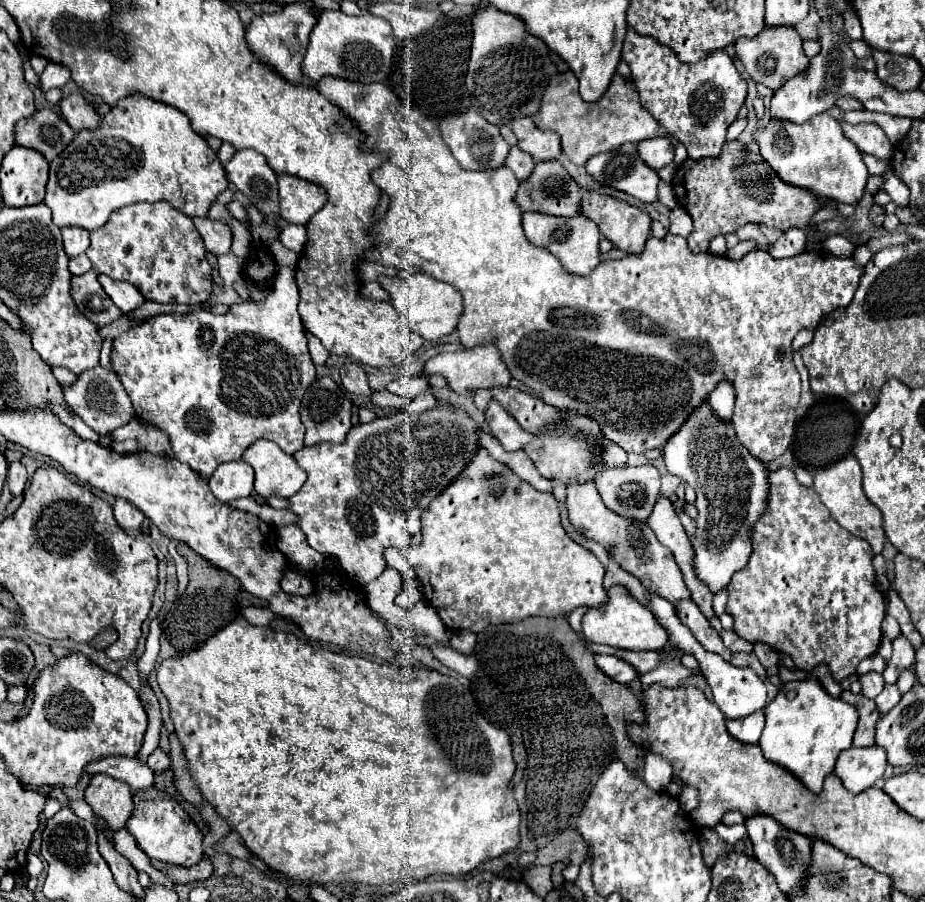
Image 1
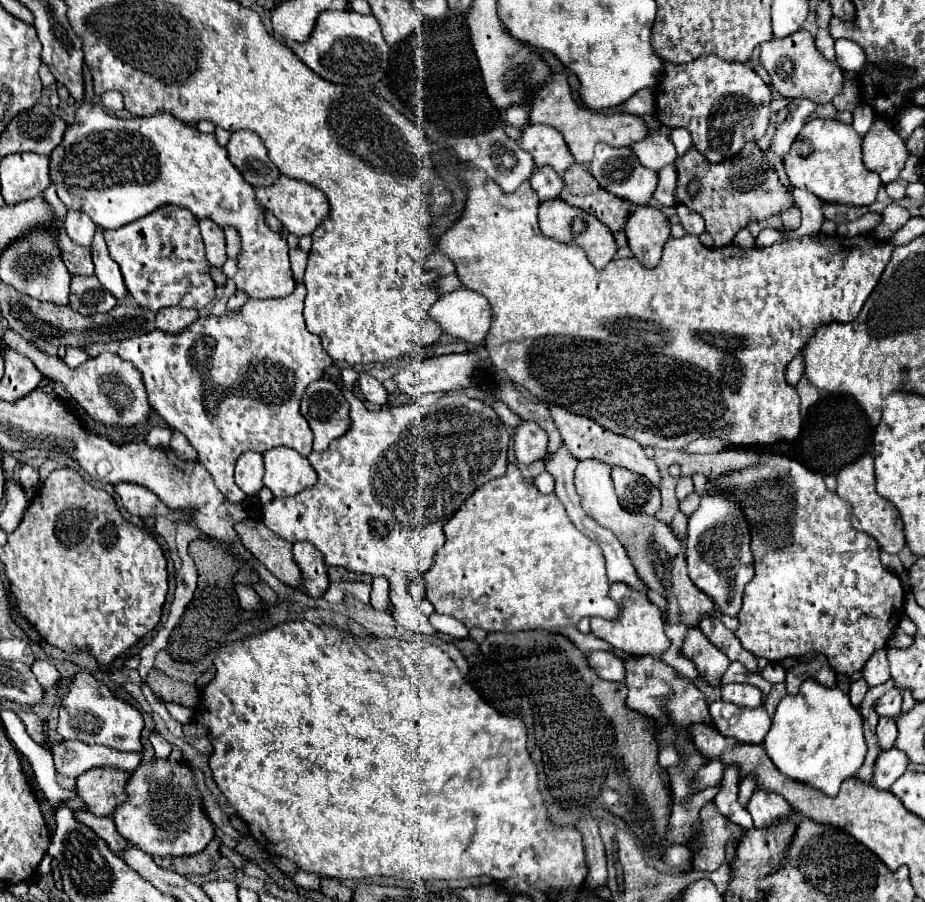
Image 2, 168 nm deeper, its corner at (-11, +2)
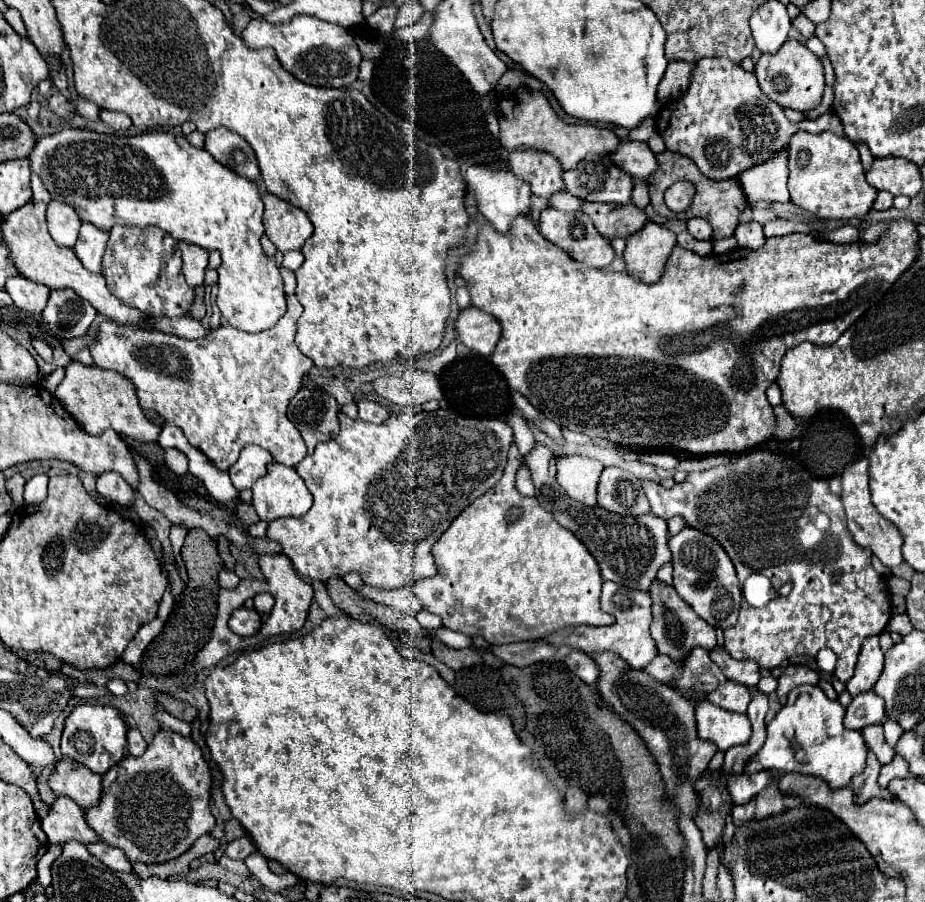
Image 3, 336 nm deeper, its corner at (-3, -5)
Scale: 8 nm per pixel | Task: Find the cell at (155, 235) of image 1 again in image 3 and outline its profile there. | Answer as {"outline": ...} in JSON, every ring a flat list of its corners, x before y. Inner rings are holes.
{"outline":[[113,227,103,255,103,275,111,295,149,317,181,317,195,303,195,289,183,279,179,241,159,227]]}

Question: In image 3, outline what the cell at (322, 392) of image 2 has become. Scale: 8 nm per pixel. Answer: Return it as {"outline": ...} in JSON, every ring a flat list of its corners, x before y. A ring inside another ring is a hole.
{"outline":[[301,389,291,399,287,417,303,435,307,453,313,453,317,443,329,441,339,433,337,411,335,397,323,389]]}

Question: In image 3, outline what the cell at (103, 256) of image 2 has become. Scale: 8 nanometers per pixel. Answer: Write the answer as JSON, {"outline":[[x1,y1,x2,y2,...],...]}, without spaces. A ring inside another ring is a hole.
{"outline":[[91,223,81,225,79,239,77,239,73,251,77,253,83,267,89,269,91,273,99,273,99,275,103,273,103,251,105,251,107,237,109,235,105,231,91,227]]}

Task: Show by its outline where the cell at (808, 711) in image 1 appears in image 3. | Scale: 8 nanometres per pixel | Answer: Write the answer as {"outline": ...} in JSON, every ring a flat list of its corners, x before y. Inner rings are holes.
{"outline":[[803,685,795,687,787,703,767,725,767,741,744,769,746,774,754,774,763,767,775,767,779,771,793,771,801,775,821,777,831,785,831,789,841,789,851,783,853,775,863,771,867,745,861,731,849,731,843,725,845,709,839,701,831,701,819,687]]}

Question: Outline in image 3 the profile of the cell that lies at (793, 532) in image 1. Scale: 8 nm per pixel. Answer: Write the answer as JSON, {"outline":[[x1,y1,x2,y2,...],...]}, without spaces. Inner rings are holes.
{"outline":[[751,451,735,457,729,465,689,473,683,483,671,489,649,479,641,479,641,483,657,517,671,519,681,515,689,527,713,535,731,557,741,583,753,573,769,577,775,597,761,609,743,601,737,623,725,631,725,649,733,659,751,659,759,663,759,667,773,669,781,665,781,661,797,655,817,657,817,653,827,647,837,655,833,675,843,683,853,677,863,641,883,633,891,619,891,595,885,581,871,565,871,551,859,547,847,531,839,495,829,493,823,479,811,477,787,457,769,451]]}

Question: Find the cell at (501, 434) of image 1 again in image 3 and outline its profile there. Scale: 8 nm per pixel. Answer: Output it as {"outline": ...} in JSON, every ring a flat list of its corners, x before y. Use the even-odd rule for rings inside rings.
{"outline":[[535,443,535,447,523,457,523,463,531,471,531,479,537,489,537,501,555,515,555,519,571,529,591,551,591,555,597,559,601,567,601,575,607,581,615,581,623,587,649,591,651,581,655,579,659,567,667,561,671,561,671,551,667,547,667,523,665,519,659,519,657,515,641,515,641,517,623,517,607,513,601,507,585,507,573,499,567,497,563,489,555,483,555,455,551,449,543,443]]}

